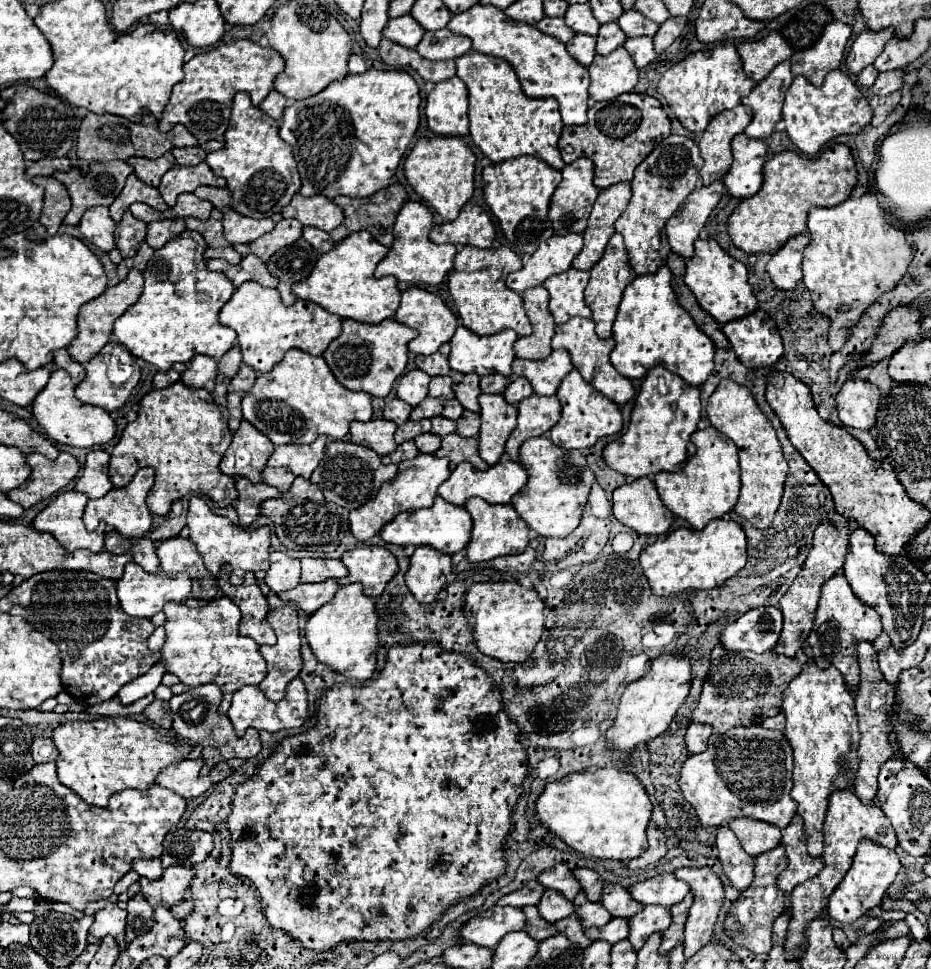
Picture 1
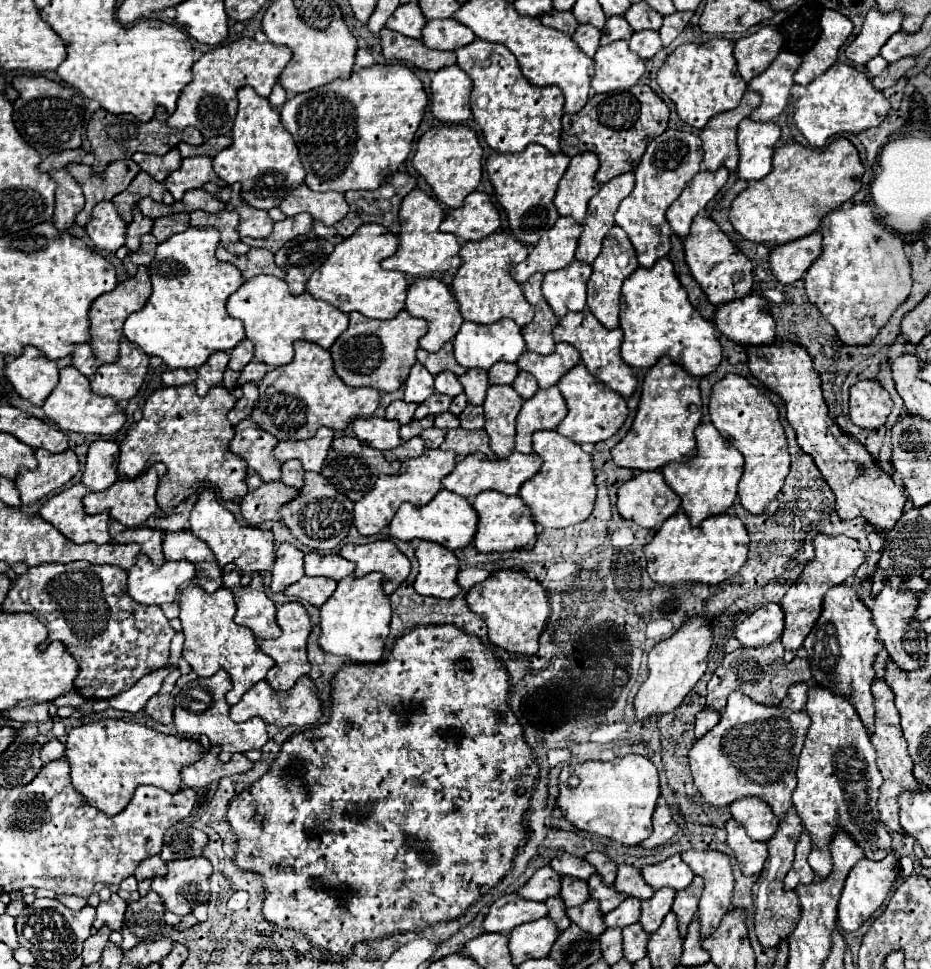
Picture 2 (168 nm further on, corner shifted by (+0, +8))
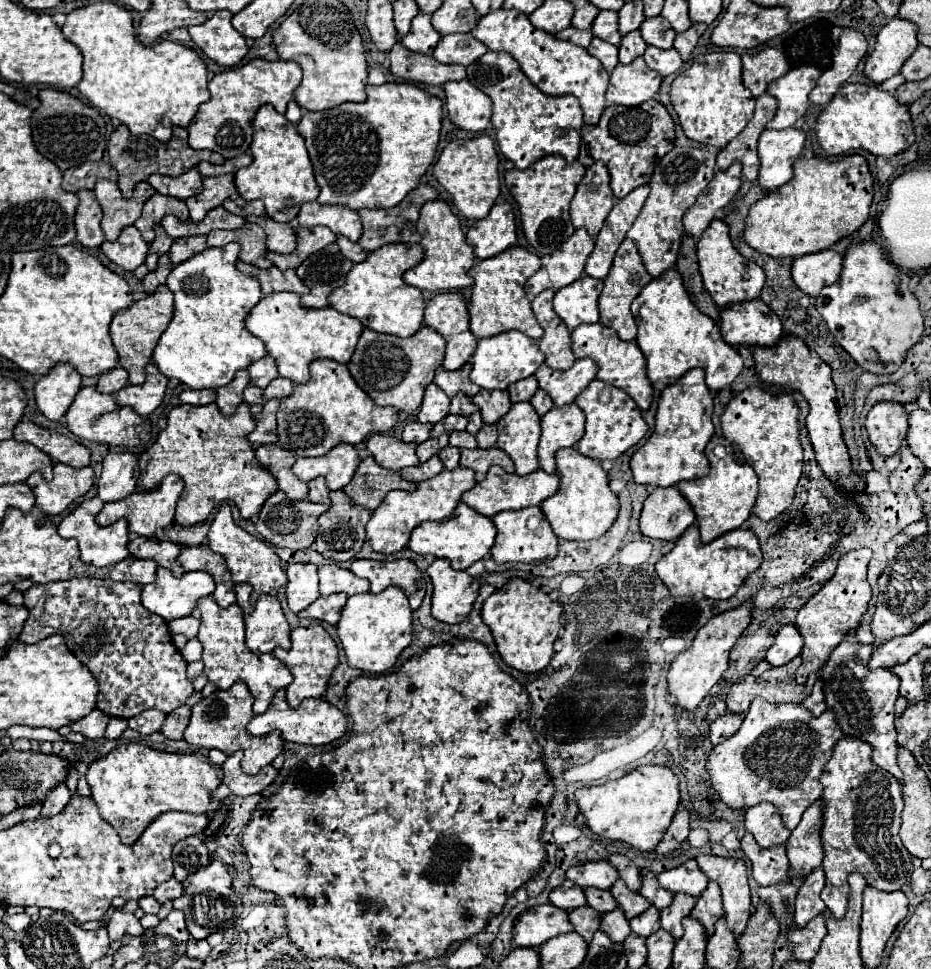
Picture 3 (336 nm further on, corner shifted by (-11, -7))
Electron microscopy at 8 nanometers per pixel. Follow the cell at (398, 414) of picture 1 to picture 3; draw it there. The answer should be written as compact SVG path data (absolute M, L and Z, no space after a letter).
M409 422L405 428L403 428L403 440L405 442L415 442L415 444L421 444L429 438L429 432L431 432L431 424L421 424L421 422Z

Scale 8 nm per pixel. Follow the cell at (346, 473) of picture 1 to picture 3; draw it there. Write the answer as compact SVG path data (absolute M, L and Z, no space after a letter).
M373 458L361 460L353 480L343 488L343 492L359 506L375 510L391 490L415 490L417 484L403 480L397 472L381 468Z

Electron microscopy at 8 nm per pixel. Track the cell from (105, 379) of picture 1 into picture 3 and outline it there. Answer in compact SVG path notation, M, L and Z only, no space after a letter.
M155 364L147 366L147 380L141 386L125 386L121 392L115 394L115 400L119 406L131 406L137 414L147 416L151 414L165 396L167 388L167 378L157 370Z

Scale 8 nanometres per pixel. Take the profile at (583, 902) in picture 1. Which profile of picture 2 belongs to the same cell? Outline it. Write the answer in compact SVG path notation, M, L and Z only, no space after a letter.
M594 873L590 879L588 879L588 891L590 891L590 899L598 901L600 905L600 911L606 915L608 911L612 911L614 907L618 907L626 897L622 893L618 893L614 887L606 887L600 879L598 873Z

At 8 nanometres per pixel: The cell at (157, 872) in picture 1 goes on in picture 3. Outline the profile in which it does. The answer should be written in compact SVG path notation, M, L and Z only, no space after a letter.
M169 878L167 882L163 882L163 884L159 884L157 888L155 888L155 892L153 892L153 896L163 904L165 900L175 900L175 898L179 898L183 894L183 888L181 888L181 884L177 882L177 880L173 880L173 878Z

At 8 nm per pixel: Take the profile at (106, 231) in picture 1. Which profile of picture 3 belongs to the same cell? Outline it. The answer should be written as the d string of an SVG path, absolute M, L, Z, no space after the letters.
M129 226L123 230L119 240L103 242L101 250L117 266L121 266L125 270L135 270L137 266L141 266L145 262L149 244L143 240L141 232L135 226Z

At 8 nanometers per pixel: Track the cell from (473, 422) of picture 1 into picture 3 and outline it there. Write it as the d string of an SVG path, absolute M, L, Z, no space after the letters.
M485 424L479 434L477 434L479 448L491 448L497 442L497 426L495 424Z

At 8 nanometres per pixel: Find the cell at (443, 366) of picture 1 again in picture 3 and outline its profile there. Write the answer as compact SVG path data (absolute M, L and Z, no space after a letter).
M465 364L455 372L449 372L443 366L439 366L437 372L435 372L435 384L441 390L445 390L449 398L457 396L459 392L463 392L463 394L473 398L481 388L469 380L469 372L471 372L471 364Z

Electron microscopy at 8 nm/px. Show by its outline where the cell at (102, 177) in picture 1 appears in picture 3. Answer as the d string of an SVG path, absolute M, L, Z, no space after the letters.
M99 180L93 192L105 212L101 220L101 228L105 232L105 238L111 242L119 238L125 226L135 224L135 220L141 216L143 204L155 194L155 188L149 182L139 182L133 190L133 196L127 200L127 198L121 198L121 192L115 182Z

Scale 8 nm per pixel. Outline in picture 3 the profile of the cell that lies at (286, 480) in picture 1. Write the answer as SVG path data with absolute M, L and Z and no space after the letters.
M315 478L315 480L311 480L309 482L309 496L307 496L307 500L311 500L311 502L319 502L319 504L331 504L331 500L329 500L329 488L327 488L327 484L325 484L325 478Z

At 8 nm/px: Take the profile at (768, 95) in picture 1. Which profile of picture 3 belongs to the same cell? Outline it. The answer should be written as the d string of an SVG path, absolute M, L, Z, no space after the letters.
M799 66L781 76L781 80L769 84L767 92L771 92L777 98L779 108L775 118L767 124L767 128L783 130L795 126L795 122L803 118L803 114L809 108L809 92L815 88L819 76L821 76L819 68Z

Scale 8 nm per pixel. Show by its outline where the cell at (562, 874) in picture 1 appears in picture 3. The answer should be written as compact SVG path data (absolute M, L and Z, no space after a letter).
M599 860L599 862L589 862L589 864L569 868L567 878L579 884L581 888L593 886L593 888L609 890L619 876L617 876L617 870L607 860Z

